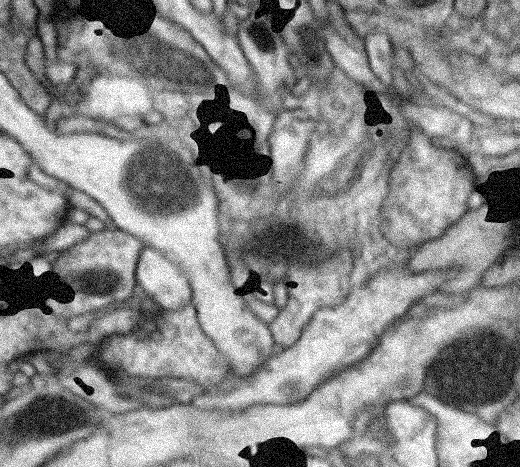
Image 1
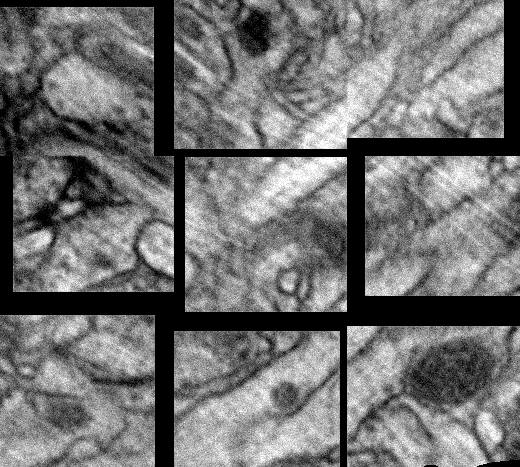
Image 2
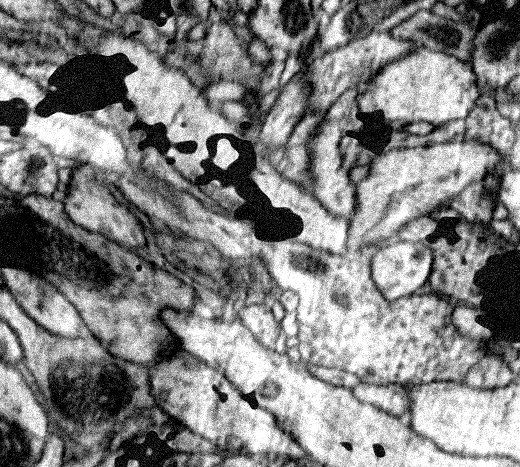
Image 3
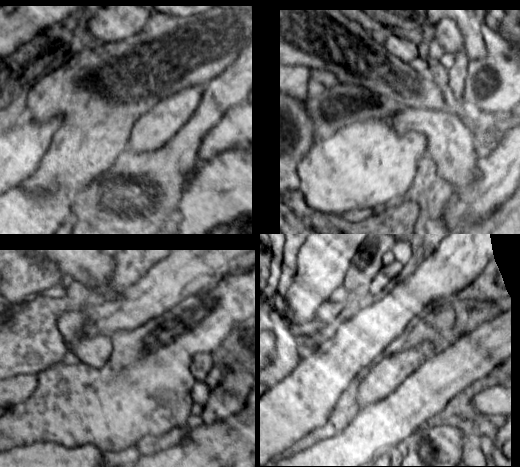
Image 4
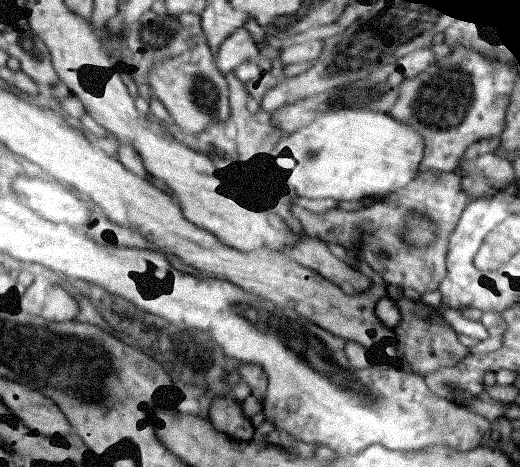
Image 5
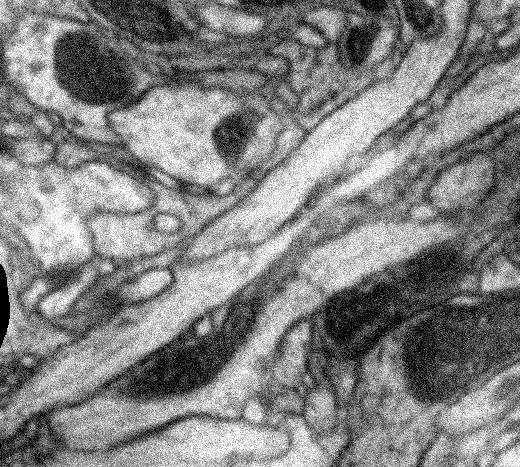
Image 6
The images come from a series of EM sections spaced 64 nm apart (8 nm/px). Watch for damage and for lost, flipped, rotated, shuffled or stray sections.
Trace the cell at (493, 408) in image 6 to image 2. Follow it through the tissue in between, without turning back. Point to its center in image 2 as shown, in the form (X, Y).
(519, 262)

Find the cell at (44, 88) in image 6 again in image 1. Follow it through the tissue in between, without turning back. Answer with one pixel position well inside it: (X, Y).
(59, 75)

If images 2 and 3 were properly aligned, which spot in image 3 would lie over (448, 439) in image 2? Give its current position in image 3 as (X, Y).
(91, 463)

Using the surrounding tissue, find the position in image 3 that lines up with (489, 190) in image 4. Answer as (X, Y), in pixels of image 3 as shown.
(263, 138)

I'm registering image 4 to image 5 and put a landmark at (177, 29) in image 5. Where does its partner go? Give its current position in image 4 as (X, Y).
(508, 14)

